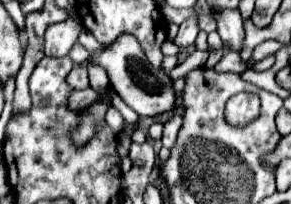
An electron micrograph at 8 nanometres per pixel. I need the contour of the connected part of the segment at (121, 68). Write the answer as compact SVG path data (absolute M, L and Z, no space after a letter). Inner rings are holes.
M127 33L121 35L117 41L111 45L105 45L101 51L91 53L87 65L74 66L67 76L67 84L75 90L83 90L89 87L88 67L89 65L99 65L107 71L111 87L119 93L119 97L135 109L141 117L153 117L161 115L165 111L171 111L175 107L175 91L173 91L173 81L163 69L155 69L149 65L145 51L141 49L141 43L135 37L129 37Z

